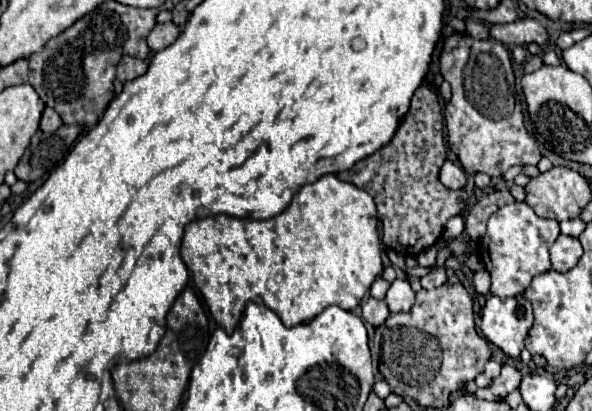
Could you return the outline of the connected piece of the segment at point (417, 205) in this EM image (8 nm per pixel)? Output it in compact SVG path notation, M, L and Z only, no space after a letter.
M421 86L411 98L411 108L401 120L393 140L375 154L359 160L351 170L337 176L369 192L377 204L381 240L387 248L409 258L433 246L449 218L463 212L467 202L465 190L447 190L439 182L439 168L447 158L443 140L443 110L439 98Z

